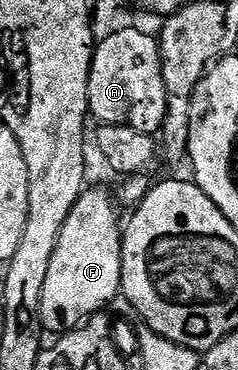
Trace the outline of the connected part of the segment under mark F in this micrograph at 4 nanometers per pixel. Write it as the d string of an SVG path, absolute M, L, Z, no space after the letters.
M90 186L88 189L82 191L81 196L79 197L79 201L75 201L75 205L71 209L71 213L67 217L67 221L65 222L65 224L63 225L63 229L59 233L59 241L55 245L55 254L53 256L51 256L51 266L48 267L48 269L47 269L47 281L43 281L43 297L41 298L41 326L42 326L42 328L44 328L44 330L46 332L57 331L56 333L64 333L66 331L71 331L71 330L73 330L74 327L79 327L79 326L81 326L82 323L86 322L86 320L88 320L90 315L96 315L98 313L104 312L106 310L105 306L107 306L109 302L110 302L109 303L109 306L110 306L110 304L112 304L114 302L114 300L116 300L118 298L118 296L121 295L121 237L123 234L123 223L122 223L122 220L121 220L121 223L119 220L117 220L118 204L115 202L115 199L114 199L115 204L113 204L112 197L109 196L108 193L105 192L103 188L101 188L101 187L93 187L92 188L92 187L93 186Z

